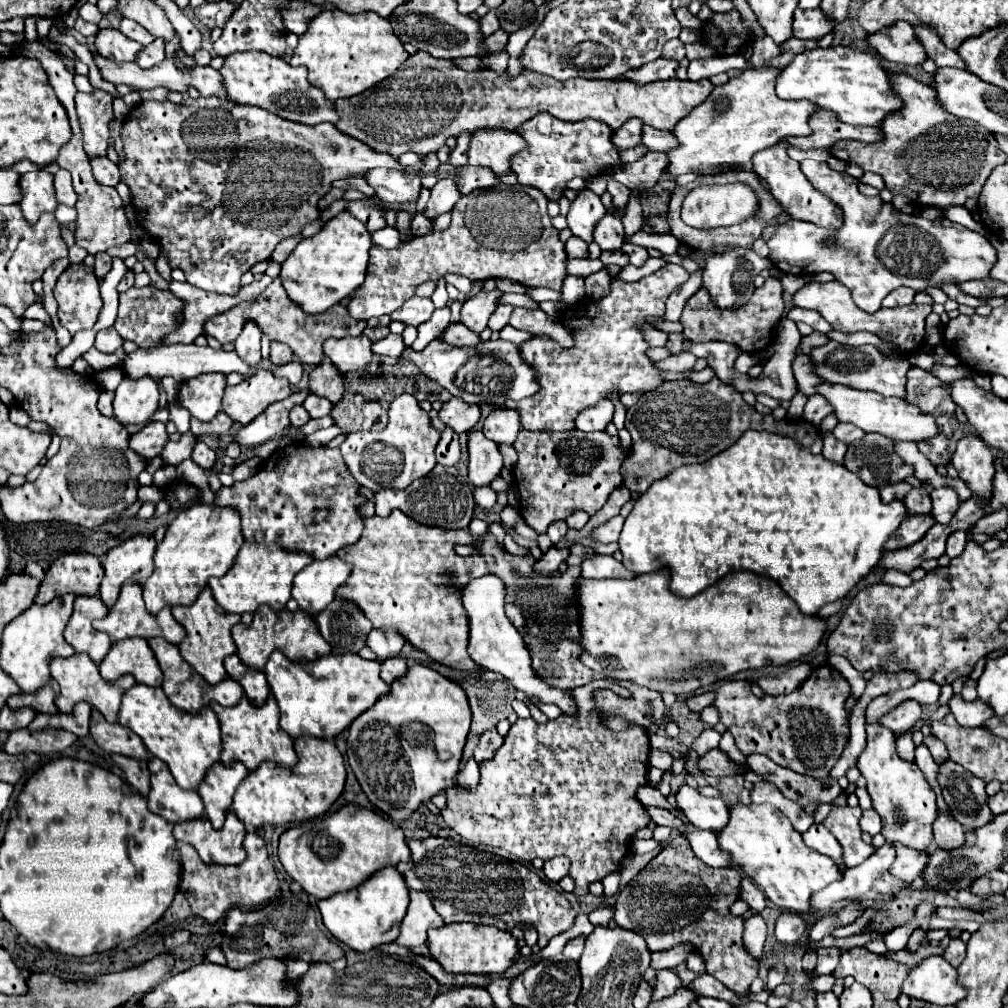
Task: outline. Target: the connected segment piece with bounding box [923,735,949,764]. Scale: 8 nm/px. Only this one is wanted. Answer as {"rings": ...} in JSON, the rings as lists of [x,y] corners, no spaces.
{"rings":[[[933,735],[926,736],[923,743],[927,746],[937,764],[941,764],[948,759],[949,755],[946,746]]]}

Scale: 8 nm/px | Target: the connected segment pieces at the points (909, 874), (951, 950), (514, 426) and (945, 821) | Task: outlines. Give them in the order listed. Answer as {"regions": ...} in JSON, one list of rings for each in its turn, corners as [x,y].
{"regions":[[[[895,844],[895,848],[897,848],[897,858],[891,866],[893,876],[897,876],[905,882],[913,882],[915,878],[921,878],[923,870],[929,862],[929,854],[913,852],[913,848],[905,848],[903,844]]],[[[951,938],[951,942],[945,948],[943,956],[945,956],[945,960],[949,960],[951,966],[957,968],[963,962],[963,958],[965,958],[965,942],[961,938]]],[[[493,410],[483,422],[483,434],[497,444],[513,444],[517,432],[521,430],[519,414],[515,410]]],[[[939,814],[939,818],[933,824],[933,836],[935,846],[941,850],[957,850],[965,844],[965,828],[957,824],[951,814]]]]}

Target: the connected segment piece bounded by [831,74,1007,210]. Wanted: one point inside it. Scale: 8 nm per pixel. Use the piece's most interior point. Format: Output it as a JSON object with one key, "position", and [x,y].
{"position":[940,160]}

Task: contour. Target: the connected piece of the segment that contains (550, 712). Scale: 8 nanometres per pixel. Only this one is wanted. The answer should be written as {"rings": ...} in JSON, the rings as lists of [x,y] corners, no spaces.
{"rings":[[[527,695],[527,698],[536,705],[548,717],[548,719],[556,719],[562,714],[561,710],[559,710],[554,704],[541,703],[535,696]]]}

